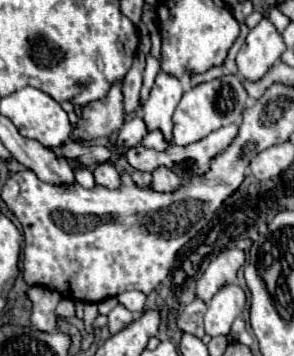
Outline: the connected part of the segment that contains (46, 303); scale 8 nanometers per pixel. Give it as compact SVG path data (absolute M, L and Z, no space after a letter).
M35 285L27 291L29 299L33 301L33 313L31 313L31 323L35 329L39 331L55 331L57 329L57 315L55 315L55 307L57 303L63 299L61 293Z

